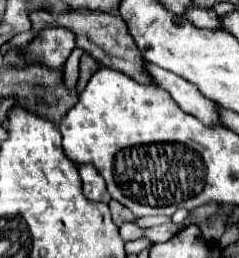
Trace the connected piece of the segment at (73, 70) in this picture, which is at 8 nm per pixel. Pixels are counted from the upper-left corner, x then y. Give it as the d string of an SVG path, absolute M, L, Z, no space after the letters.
M75 47L64 65L64 86L68 90L74 89L77 85L79 78L79 63L83 54L84 50Z

